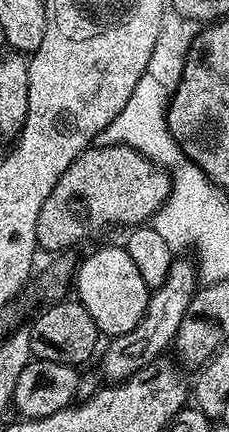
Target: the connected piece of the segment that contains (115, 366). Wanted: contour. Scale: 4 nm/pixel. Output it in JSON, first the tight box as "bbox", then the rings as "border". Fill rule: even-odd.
{"bbox":[102,258,201,381],"border":[[[176,258],[169,271],[169,277],[165,279],[165,285],[156,287],[150,292],[142,321],[129,333],[116,335],[108,342],[111,344],[108,345],[107,352],[106,347],[102,352],[103,371],[111,378],[108,380],[122,381],[130,378],[131,375],[155,362],[166,352],[163,351],[166,347],[168,350],[174,344],[177,329],[181,329],[181,321],[185,321],[189,305],[201,283],[196,264],[188,259]]]}

